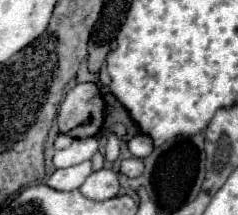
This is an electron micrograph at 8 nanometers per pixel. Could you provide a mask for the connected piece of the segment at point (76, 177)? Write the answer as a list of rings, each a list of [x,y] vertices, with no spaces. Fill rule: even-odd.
[[[83,161],[79,165],[73,167],[65,167],[65,169],[57,169],[49,179],[47,185],[59,191],[71,191],[83,185],[83,181],[91,175],[91,161]]]

